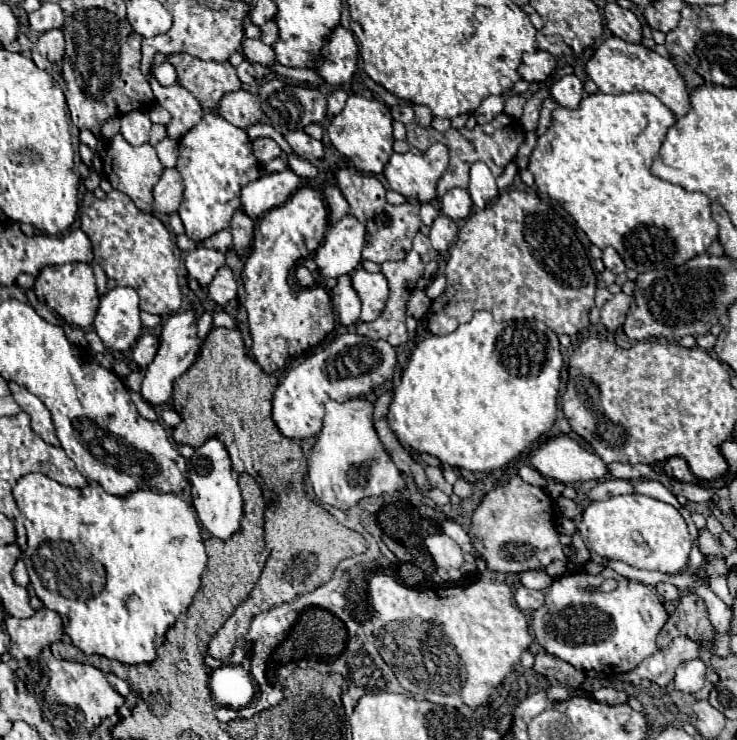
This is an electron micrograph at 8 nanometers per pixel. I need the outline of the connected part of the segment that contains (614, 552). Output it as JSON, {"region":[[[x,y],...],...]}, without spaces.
{"region":[[[619,495],[607,501],[593,501],[581,521],[583,541],[587,549],[603,559],[617,559],[635,569],[683,573],[687,571],[691,535],[683,515],[669,503],[645,495]]]}

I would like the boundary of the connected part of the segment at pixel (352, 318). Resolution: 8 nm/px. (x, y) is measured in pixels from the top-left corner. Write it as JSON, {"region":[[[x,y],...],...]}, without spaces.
{"region":[[[343,275],[337,279],[337,287],[331,289],[331,299],[333,299],[333,305],[339,313],[339,319],[345,327],[353,325],[359,321],[359,313],[361,313],[361,301],[351,285],[351,279],[349,275]]]}

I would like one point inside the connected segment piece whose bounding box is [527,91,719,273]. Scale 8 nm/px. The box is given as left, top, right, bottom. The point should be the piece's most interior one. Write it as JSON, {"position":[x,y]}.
{"position":[598,168]}

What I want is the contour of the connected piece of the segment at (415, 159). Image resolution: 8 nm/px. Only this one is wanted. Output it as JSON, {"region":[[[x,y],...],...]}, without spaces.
{"region":[[[433,143],[429,147],[427,153],[391,153],[387,165],[385,165],[385,179],[389,183],[389,187],[401,195],[405,195],[409,201],[413,203],[427,203],[431,199],[435,199],[435,187],[437,187],[437,181],[441,179],[441,175],[445,173],[447,169],[447,163],[449,163],[449,151],[445,145],[441,143]]]}

